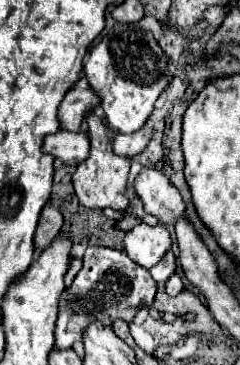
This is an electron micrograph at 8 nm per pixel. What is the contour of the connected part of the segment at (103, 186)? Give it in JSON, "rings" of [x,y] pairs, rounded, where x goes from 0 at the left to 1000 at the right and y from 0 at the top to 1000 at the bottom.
{"rings":[[[388,301],[354,312],[363,367],[379,378],[379,422],[354,444],[338,444],[304,477],[304,510],[329,553],[354,570],[471,570],[471,575],[521,575],[538,559],[529,542],[529,477],[546,460],[546,433],[513,433],[463,411],[471,356],[429,334],[421,318],[404,318]]]}

